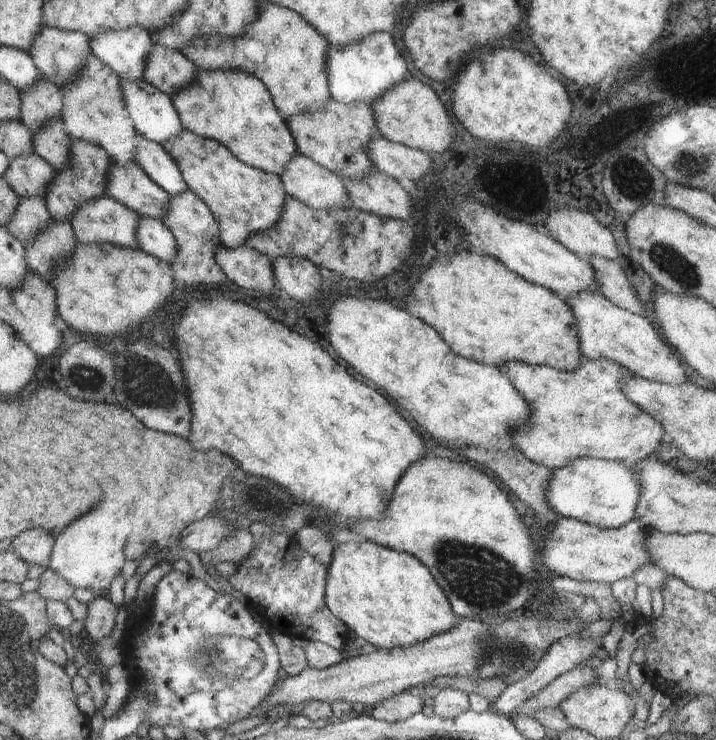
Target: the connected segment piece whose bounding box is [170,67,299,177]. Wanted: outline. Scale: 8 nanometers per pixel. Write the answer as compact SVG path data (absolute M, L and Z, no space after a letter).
M197 68L194 83L170 96L184 128L206 139L221 141L249 166L280 177L299 150L268 86L247 71Z

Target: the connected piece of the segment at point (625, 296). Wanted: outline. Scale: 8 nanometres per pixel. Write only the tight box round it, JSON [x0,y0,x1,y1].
[577,255,647,317]

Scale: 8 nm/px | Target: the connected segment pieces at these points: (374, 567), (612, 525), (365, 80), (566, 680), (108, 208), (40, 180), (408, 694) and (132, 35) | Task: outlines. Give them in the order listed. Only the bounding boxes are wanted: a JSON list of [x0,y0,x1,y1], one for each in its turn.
[[325,539,457,649],[544,457,638,529],[326,31,409,105],[516,664,596,716],[69,195,140,249],[4,153,57,197],[372,689,423,722],[90,26,152,80]]

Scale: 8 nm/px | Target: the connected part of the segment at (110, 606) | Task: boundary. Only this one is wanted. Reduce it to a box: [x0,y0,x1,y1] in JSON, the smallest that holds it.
[84,596,118,643]

